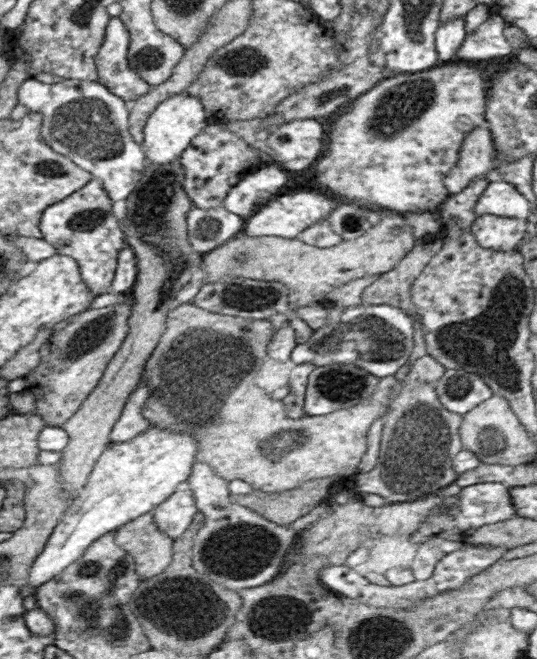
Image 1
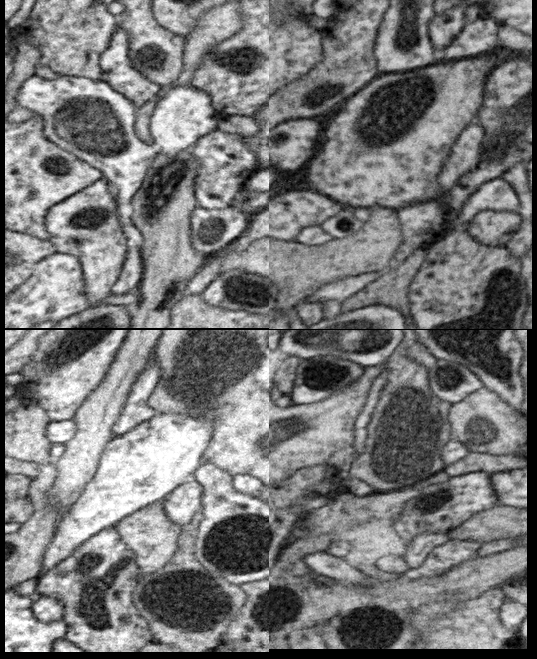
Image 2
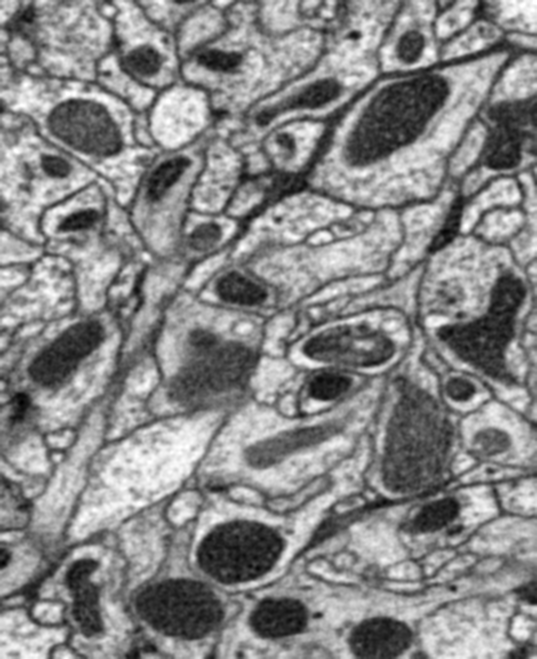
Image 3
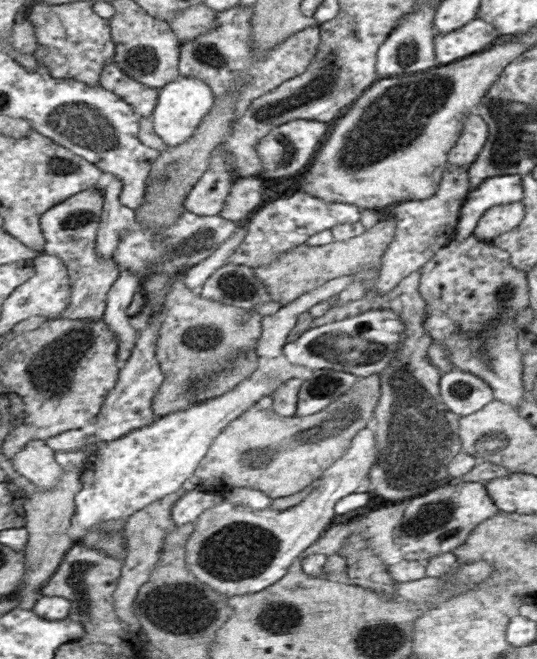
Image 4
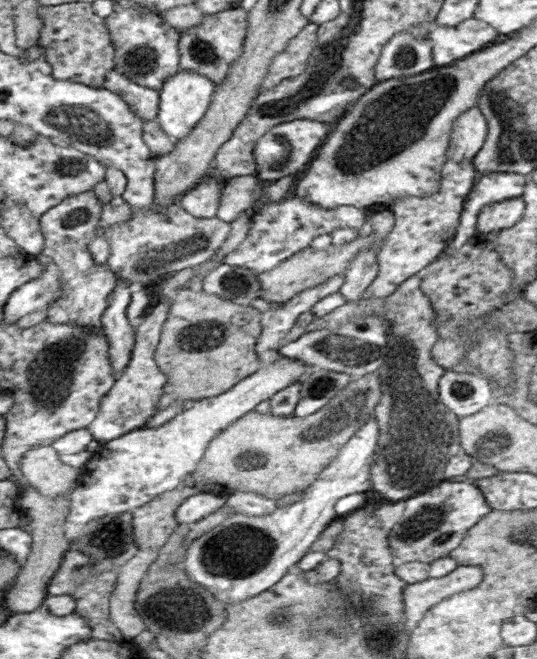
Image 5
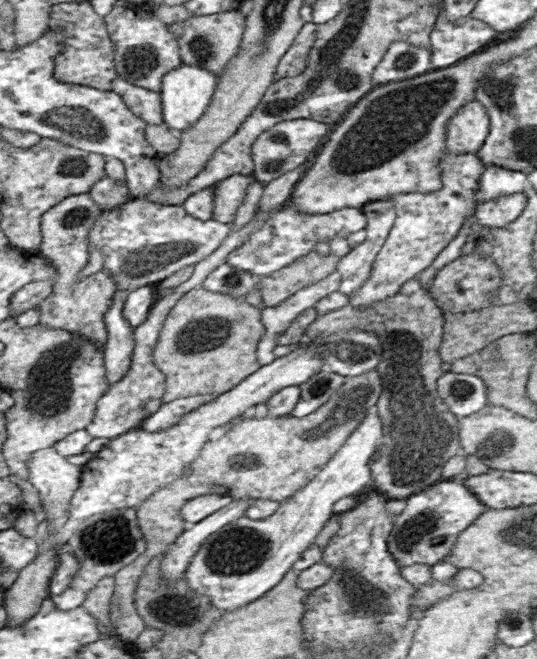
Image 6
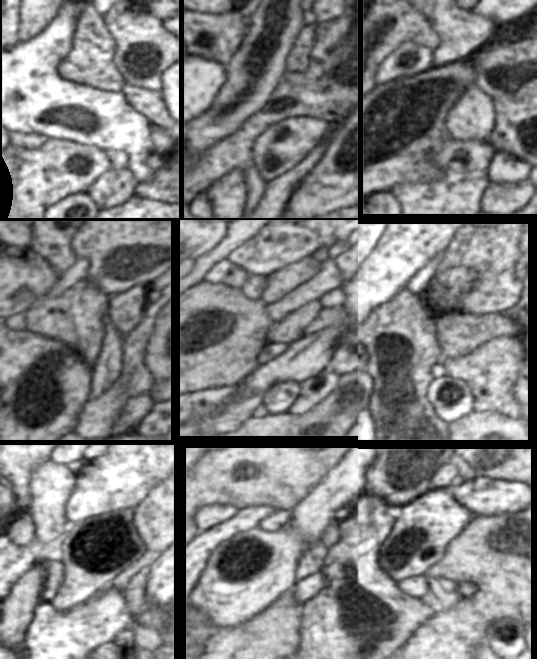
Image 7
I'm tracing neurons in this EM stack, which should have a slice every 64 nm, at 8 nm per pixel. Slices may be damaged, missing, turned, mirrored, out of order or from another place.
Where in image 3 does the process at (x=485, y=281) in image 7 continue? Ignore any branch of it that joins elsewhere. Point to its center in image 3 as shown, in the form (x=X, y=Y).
(x=527, y=246)

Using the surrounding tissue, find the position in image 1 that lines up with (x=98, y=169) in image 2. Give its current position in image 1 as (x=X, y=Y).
(x=93, y=171)

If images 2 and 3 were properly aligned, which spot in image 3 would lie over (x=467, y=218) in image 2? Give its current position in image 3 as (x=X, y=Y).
(x=473, y=219)

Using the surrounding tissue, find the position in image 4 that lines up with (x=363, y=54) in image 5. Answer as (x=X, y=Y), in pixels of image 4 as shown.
(x=363, y=54)

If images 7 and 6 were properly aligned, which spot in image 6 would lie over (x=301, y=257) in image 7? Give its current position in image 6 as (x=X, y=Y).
(x=300, y=261)

